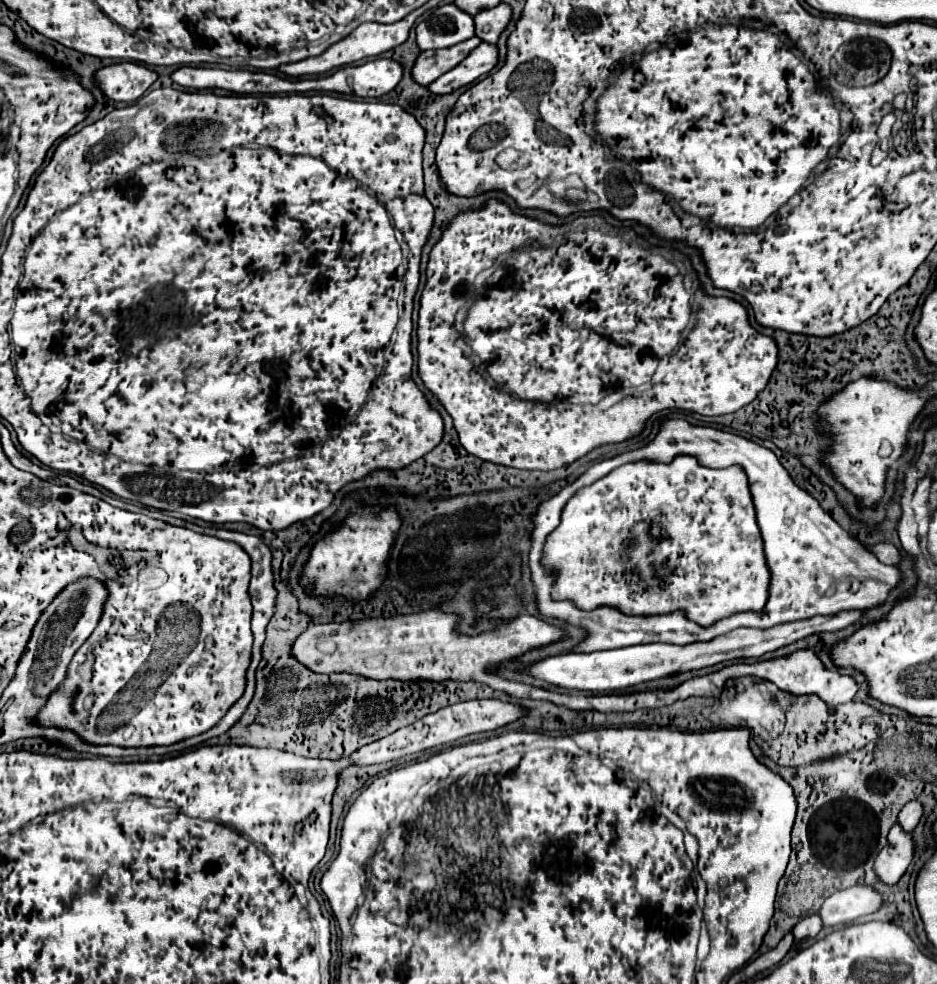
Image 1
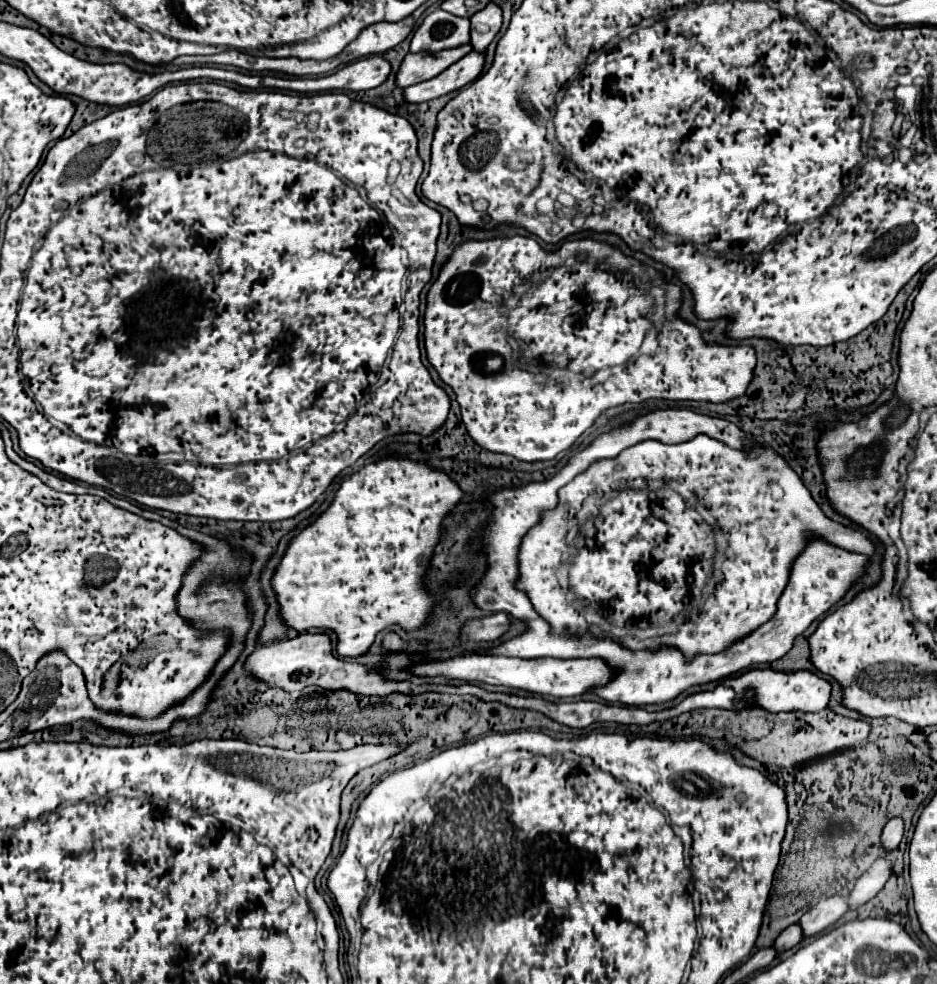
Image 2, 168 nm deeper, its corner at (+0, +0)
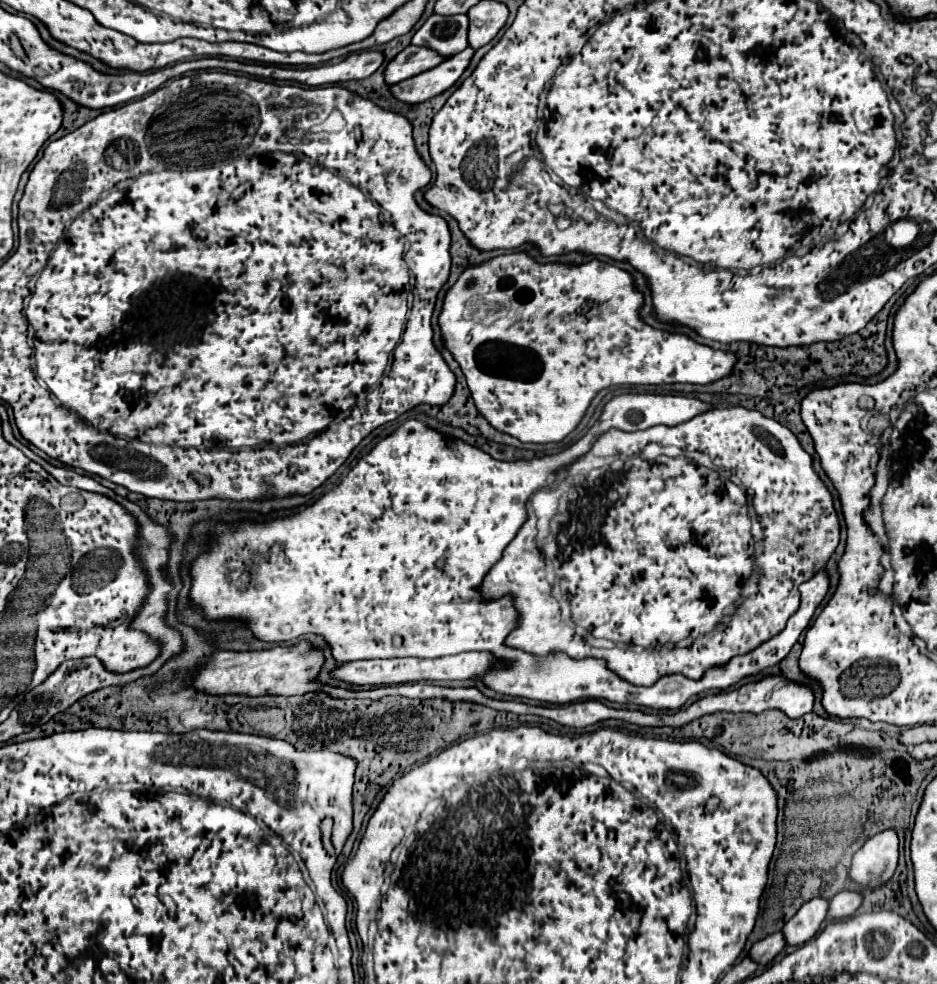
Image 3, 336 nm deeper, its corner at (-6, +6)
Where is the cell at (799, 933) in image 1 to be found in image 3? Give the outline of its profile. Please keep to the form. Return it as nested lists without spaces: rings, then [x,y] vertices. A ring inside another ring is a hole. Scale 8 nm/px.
[[[774,933],[774,935],[768,935],[766,939],[754,943],[752,949],[750,949],[750,953],[748,953],[748,957],[750,957],[754,963],[758,963],[760,967],[764,967],[764,965],[768,965],[784,947],[786,947],[786,943],[784,943],[784,939],[782,939],[782,933]]]

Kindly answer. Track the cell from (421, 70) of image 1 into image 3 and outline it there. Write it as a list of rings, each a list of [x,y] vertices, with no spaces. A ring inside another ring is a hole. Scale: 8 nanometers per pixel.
[[[408,45],[404,51],[400,51],[384,69],[384,81],[388,85],[400,83],[408,77],[414,77],[438,63],[442,63],[444,59],[440,55],[436,55],[436,51],[428,51],[416,45]]]

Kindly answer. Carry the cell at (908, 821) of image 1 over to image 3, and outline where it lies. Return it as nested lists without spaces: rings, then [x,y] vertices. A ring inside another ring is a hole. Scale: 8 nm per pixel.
[[[892,829],[870,837],[854,855],[848,877],[862,885],[876,889],[890,881],[898,865],[898,835]]]

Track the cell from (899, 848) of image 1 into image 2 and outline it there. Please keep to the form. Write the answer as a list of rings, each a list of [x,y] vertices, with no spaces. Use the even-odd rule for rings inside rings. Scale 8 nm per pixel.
[[[880,857],[874,861],[874,865],[856,881],[856,887],[854,891],[850,893],[848,897],[848,903],[850,907],[860,907],[864,905],[866,901],[870,901],[872,897],[876,897],[884,885],[888,883],[888,879],[892,877],[892,865],[886,857]]]

